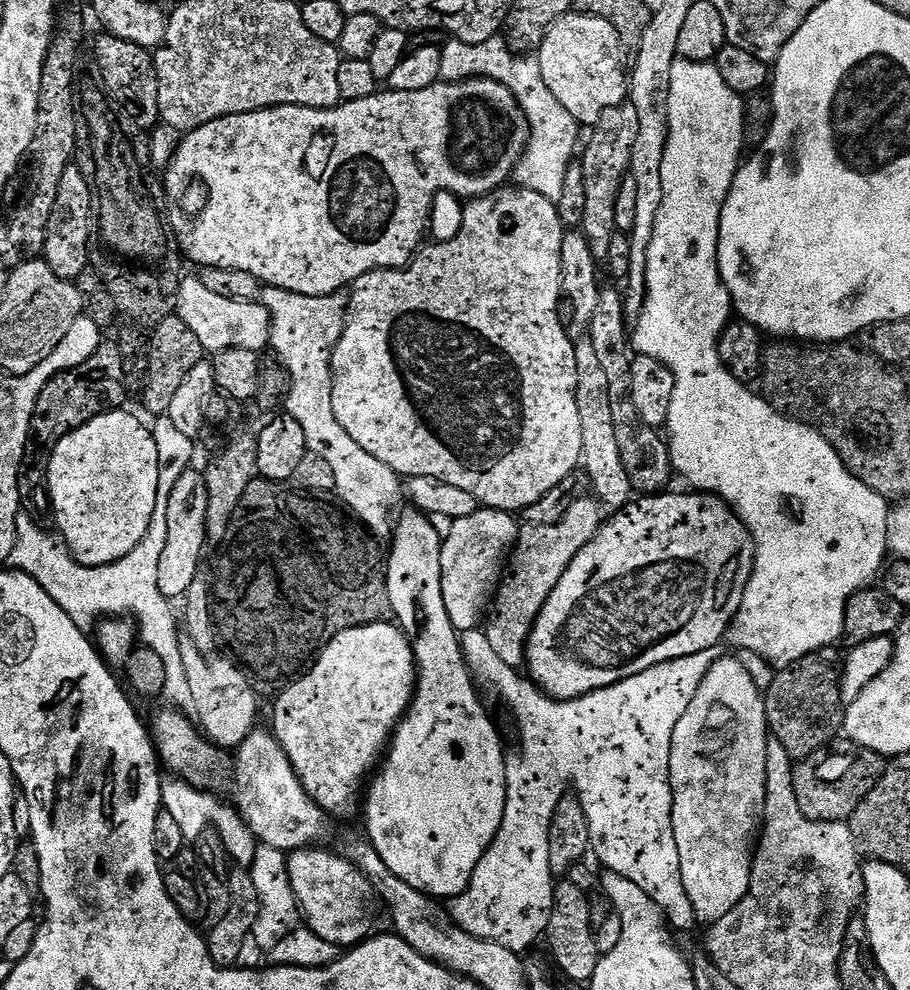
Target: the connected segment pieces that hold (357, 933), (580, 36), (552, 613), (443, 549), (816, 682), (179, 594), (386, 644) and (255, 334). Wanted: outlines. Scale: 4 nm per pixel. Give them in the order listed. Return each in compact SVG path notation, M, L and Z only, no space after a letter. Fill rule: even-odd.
M320 846L301 848L288 856L288 873L306 926L318 938L347 950L373 935L376 904L378 908L376 890L347 856L323 852Z
M575 10L554 22L538 50L542 78L546 78L546 86L550 86L554 98L558 98L558 102L562 102L562 106L566 106L566 110L570 110L570 114L578 122L595 121L607 108L616 108L629 99L630 72L627 67L624 69L624 55L626 49L620 43L618 30L614 30L614 26L606 22L606 18L594 18Z
M699 490L687 491L648 494L640 498L638 502L636 500L625 504L616 512L617 516L612 516L609 520L607 517L601 523L598 534L594 534L594 538L586 542L582 550L578 550L574 562L566 566L566 574L558 578L558 586L554 586L550 598L546 598L546 606L542 606L528 639L526 672L536 687L542 689L546 695L554 697L555 700L573 700L599 688L622 682L634 674L642 674L642 670L650 670L650 666L658 666L667 660L686 658L690 654L698 654L702 650L715 648L727 637L728 627L732 625L732 619L742 606L748 576L756 561L756 544L752 540L750 530L725 500Z
M481 507L474 514L470 514L466 518L458 518L452 521L450 526L450 534L443 537L440 546L440 565L442 566L442 598L446 602L446 614L450 614L450 622L456 627L457 633L463 634L480 628L482 621L485 619L486 613L489 611L492 603L492 597L496 595L496 589L500 586L500 577L504 575L504 569L508 563L508 557L513 548L516 546L516 537L520 534L521 525L516 524L517 517L511 512L497 512L495 508Z
M839 647L819 648L788 668L779 669L764 697L771 735L786 746L793 761L805 760L841 735L846 706L840 693L844 656Z
M189 470L178 478L174 490L168 499L168 529L166 547L162 549L162 558L158 562L158 590L170 602L184 598L190 590L190 584L201 573L200 559L208 544L206 530L206 506L208 505L208 486L203 471Z
M392 622L367 624L338 633L310 670L275 697L276 713L272 716L271 727L276 741L282 746L306 794L310 794L325 814L335 817L344 816L355 808L357 811L366 781L377 771L390 747L396 725L412 705L417 675L409 637Z
M181 279L180 294L176 298L178 315L198 334L198 342L202 342L205 353L215 354L231 348L254 350L263 353L272 343L272 316L268 309L259 302L250 300L231 300L222 298L222 294L214 294L214 290L206 290L203 279Z

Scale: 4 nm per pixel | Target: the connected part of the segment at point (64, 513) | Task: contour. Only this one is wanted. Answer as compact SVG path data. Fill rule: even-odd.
M128 410L104 412L66 434L47 457L46 467L50 508L53 513L56 511L62 544L72 551L77 565L85 568L110 566L126 558L126 554L130 554L130 550L134 550L134 546L138 546L138 542L142 542L152 529L160 493L158 446L152 437L151 427L147 423L144 425L138 417L131 416Z

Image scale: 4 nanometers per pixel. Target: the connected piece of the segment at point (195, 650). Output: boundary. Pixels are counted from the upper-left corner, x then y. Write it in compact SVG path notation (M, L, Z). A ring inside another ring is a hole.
M191 642L181 643L182 666L186 670L186 682L190 682L190 704L196 707L195 719L203 729L209 740L226 750L235 750L257 727L256 724L256 696L257 689L253 688L251 680L244 674L243 668L237 666L231 659L212 660L211 655L201 652L198 645Z

